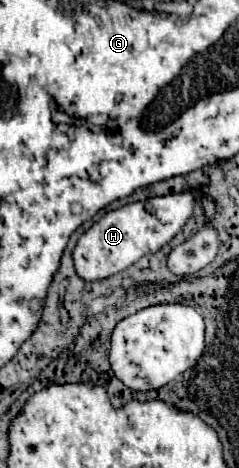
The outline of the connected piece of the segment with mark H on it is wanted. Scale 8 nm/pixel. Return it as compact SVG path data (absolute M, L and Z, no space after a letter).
M182 192L182 194L170 194L170 196L156 196L146 202L132 202L118 210L106 212L98 222L92 224L90 230L86 230L76 248L74 248L74 266L80 278L92 282L110 278L134 262L138 262L146 254L154 254L160 248L164 248L186 224L186 220L192 216L196 192Z

